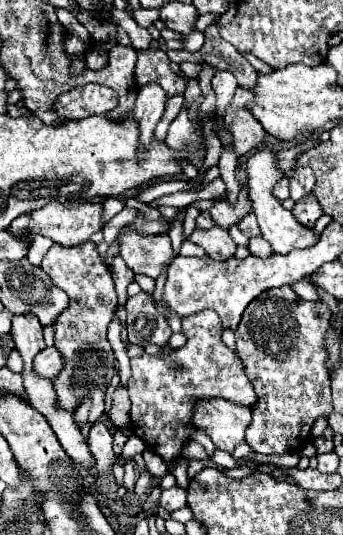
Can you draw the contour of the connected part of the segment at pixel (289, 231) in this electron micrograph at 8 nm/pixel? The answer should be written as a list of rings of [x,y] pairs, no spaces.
[[[259,148],[247,158],[245,168],[247,168],[247,188],[249,188],[249,198],[253,202],[253,212],[255,212],[257,220],[259,220],[261,234],[269,240],[273,250],[277,254],[287,254],[293,248],[309,248],[309,246],[313,246],[319,240],[319,236],[313,230],[303,228],[293,218],[293,214],[281,206],[281,200],[277,200],[273,196],[273,186],[283,178],[283,172],[281,172],[279,160],[277,160],[277,152],[273,152],[271,148]]]

